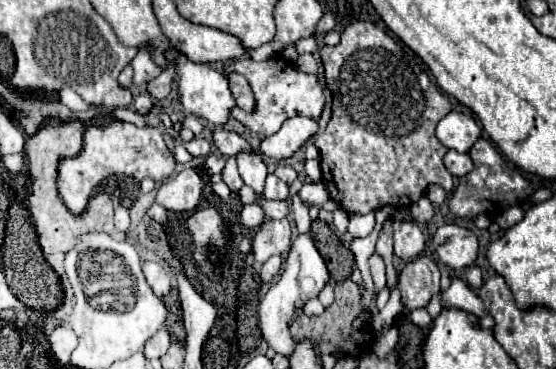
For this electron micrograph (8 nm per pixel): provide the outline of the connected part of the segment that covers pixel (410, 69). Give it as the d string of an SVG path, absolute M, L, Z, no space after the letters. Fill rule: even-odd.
M356 22L346 26L340 44L324 46L320 56L324 64L326 86L332 92L332 118L328 120L324 134L316 136L316 146L320 150L322 182L336 204L344 210L366 214L386 204L396 208L410 206L434 182L438 182L446 192L452 192L452 174L442 162L448 148L440 144L434 132L436 124L452 110L452 106L450 100L432 84L428 74L424 92L422 66L412 62L404 54L402 46L372 22Z

